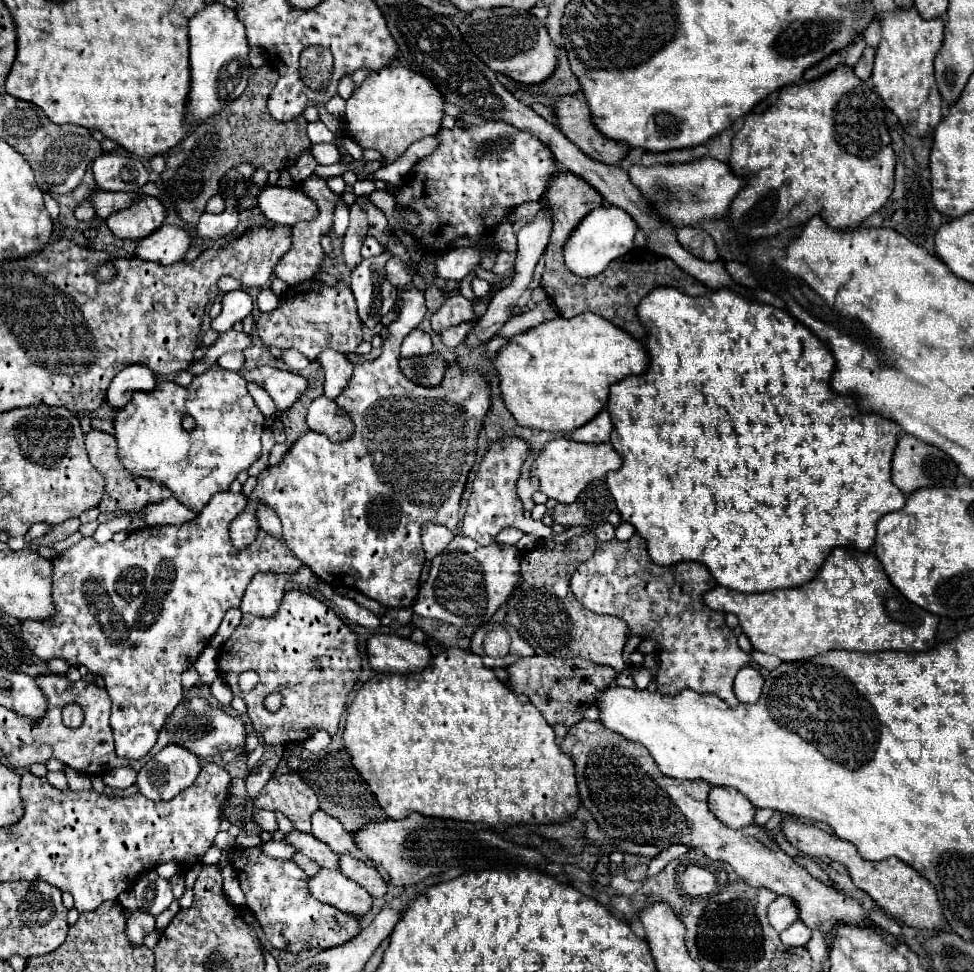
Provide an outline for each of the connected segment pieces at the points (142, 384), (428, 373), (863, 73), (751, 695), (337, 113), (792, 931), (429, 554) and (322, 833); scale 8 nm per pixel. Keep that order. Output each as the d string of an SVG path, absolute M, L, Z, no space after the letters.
M128 365L124 367L110 383L106 401L118 409L128 403L132 391L152 391L156 385L156 375L146 365Z
M432 353L422 357L402 357L400 367L402 367L402 373L410 377L414 383L424 387L438 387L444 379L446 359Z
M866 47L864 53L862 53L862 57L860 57L860 61L854 65L854 73L856 73L860 79L868 79L868 77L870 77L874 53L876 53L874 47Z
M742 667L734 679L734 695L740 703L756 703L762 693L764 679L754 667Z
M336 95L328 101L326 109L331 115L336 117L339 121L342 121L345 112L345 105L345 100L339 95Z
M796 921L796 923L792 923L788 929L784 929L780 933L780 939L788 947L802 947L802 945L806 945L810 941L810 935L812 935L810 929L802 921Z
M428 523L422 531L422 543L424 543L424 551L426 551L426 559L432 561L438 553L442 553L446 549L446 545L450 543L450 539L454 537L452 531L448 531L442 525L434 525Z
M316 811L312 815L312 835L326 843L334 853L358 853L358 847L352 841L352 835L342 827L342 823L324 811Z

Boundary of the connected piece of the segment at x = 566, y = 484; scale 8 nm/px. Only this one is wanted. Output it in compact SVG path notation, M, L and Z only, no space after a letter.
M558 437L544 445L538 453L536 461L530 467L530 475L540 479L540 491L548 497L556 499L558 503L574 503L578 493L594 479L602 479L608 471L618 469L620 455L614 451L610 443L578 443L574 439Z

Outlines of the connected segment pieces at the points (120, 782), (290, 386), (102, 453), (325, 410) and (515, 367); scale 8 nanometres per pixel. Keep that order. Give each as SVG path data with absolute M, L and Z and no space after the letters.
M118 767L104 775L104 783L110 787L120 787L120 789L130 787L132 783L136 783L136 771L132 767Z
M258 367L244 375L244 379L258 383L268 391L278 411L290 409L306 391L308 381L302 375L274 369L274 367Z
M92 429L90 433L86 433L86 449L88 449L88 455L90 455L90 463L104 477L104 483L106 483L106 491L102 495L102 501L98 503L100 513L104 513L104 515L110 515L110 513L134 513L134 511L140 511L146 503L158 503L158 501L170 497L170 489L166 489L160 483L154 483L150 479L136 477L136 475L128 473L118 463L114 435Z
M324 395L314 399L308 407L306 422L312 431L324 431L334 441L342 441L350 437L352 423L350 419L336 407L332 399L326 399Z
M582 313L572 319L556 317L510 337L508 343L496 353L492 365L500 379L502 401L522 427L570 433L602 411L608 401L608 387L612 383L628 375L640 375L648 367L648 355L638 341L634 341L628 333L622 333L622 329L614 327L610 321L594 313Z

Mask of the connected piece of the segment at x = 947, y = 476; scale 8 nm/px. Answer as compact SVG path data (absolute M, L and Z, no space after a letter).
M902 435L898 439L898 445L896 445L894 457L892 457L892 481L904 495L910 495L912 491L922 489L922 487L948 487L948 485L954 485L956 475L958 475L956 463L944 451L940 451L932 445L926 445L918 439L914 439L912 435Z

